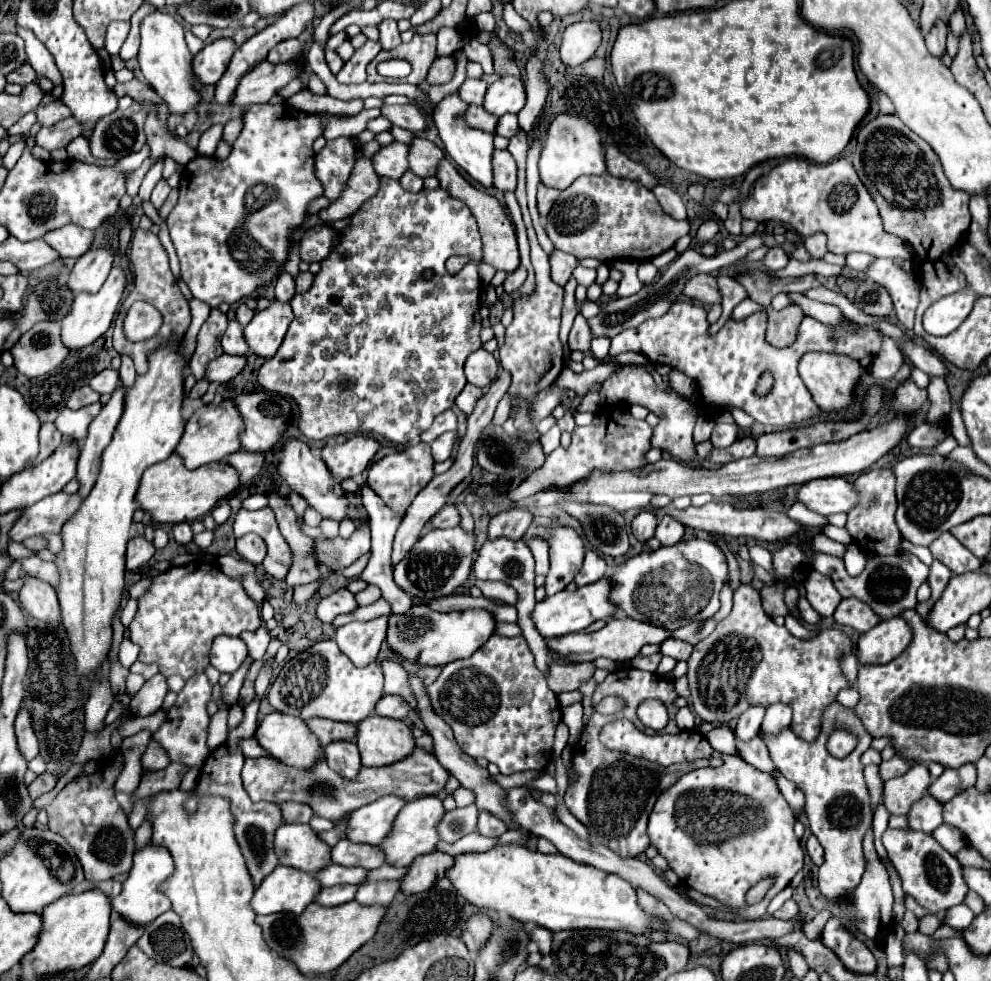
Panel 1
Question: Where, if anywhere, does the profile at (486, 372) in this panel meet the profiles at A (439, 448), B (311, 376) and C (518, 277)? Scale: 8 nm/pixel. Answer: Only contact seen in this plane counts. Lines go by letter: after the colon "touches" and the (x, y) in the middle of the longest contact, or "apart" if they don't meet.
A: apart
B: touches (465, 363)
C: apart

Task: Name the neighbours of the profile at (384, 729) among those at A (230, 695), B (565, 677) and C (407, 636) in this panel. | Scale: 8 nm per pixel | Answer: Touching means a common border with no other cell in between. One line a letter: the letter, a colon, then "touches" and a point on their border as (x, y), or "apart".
A: apart
B: apart
C: apart

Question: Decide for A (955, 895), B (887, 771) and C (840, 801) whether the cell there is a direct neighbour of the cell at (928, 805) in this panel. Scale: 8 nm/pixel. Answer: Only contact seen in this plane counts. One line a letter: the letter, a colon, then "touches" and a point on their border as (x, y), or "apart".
A: touches (919, 830)
B: apart
C: apart

